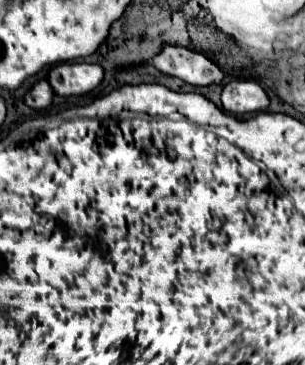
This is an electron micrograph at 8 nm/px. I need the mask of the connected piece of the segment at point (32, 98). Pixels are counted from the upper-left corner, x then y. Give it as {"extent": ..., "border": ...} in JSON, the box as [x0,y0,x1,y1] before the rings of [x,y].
{"extent":[23,79,53,109],"border":[[[39,79],[23,97],[25,105],[29,105],[31,109],[43,109],[51,103],[51,99],[53,99],[53,89],[45,79]]]}

